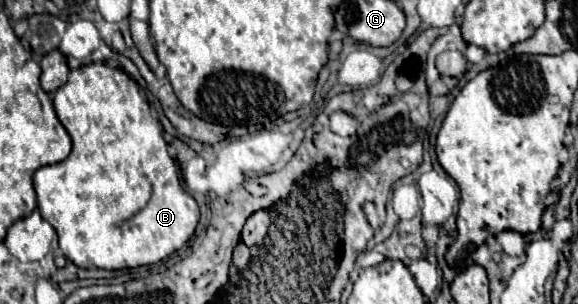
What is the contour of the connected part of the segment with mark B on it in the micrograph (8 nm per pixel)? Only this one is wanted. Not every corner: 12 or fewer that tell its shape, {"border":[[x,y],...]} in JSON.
{"border":[[93,62],[39,212],[79,268],[155,264],[195,232],[135,80]]}

